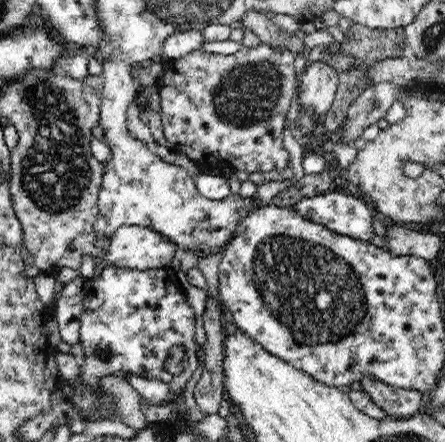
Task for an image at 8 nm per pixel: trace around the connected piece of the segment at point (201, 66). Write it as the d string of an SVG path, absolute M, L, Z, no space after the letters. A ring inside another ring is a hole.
M260 43L257 47L242 47L238 52L231 55L224 55L218 53L203 52L201 49L192 51L180 59L171 61L164 60L164 75L160 77L157 85L161 103L160 103L160 119L164 131L164 138L166 138L167 146L178 153L187 155L201 171L208 173L219 172L261 172L272 171L276 169L281 174L281 171L290 163L290 153L286 150L283 143L284 125L286 125L286 115L288 109L292 105L292 97L294 97L294 90L296 89L296 71L295 62L296 54L290 52L288 48L280 50L280 48L272 48L266 43Z

